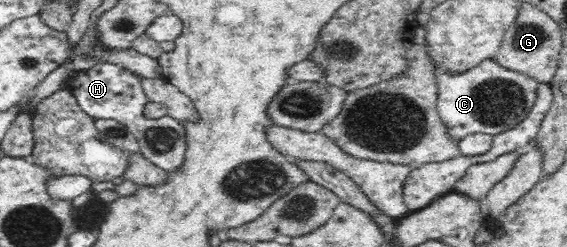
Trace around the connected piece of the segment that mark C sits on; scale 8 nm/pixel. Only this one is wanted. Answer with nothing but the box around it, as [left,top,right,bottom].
[437,58,541,140]

